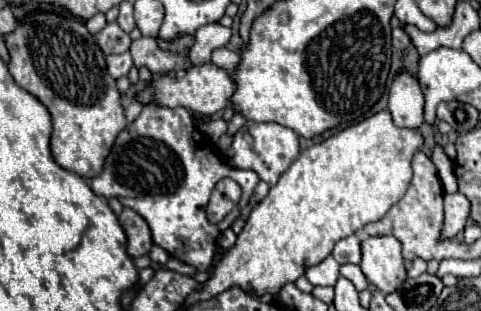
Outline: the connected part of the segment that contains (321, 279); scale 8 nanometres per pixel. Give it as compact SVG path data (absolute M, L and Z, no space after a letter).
M329 255L325 257L321 263L311 265L305 269L305 277L311 285L335 285L337 277L339 277L339 263Z

